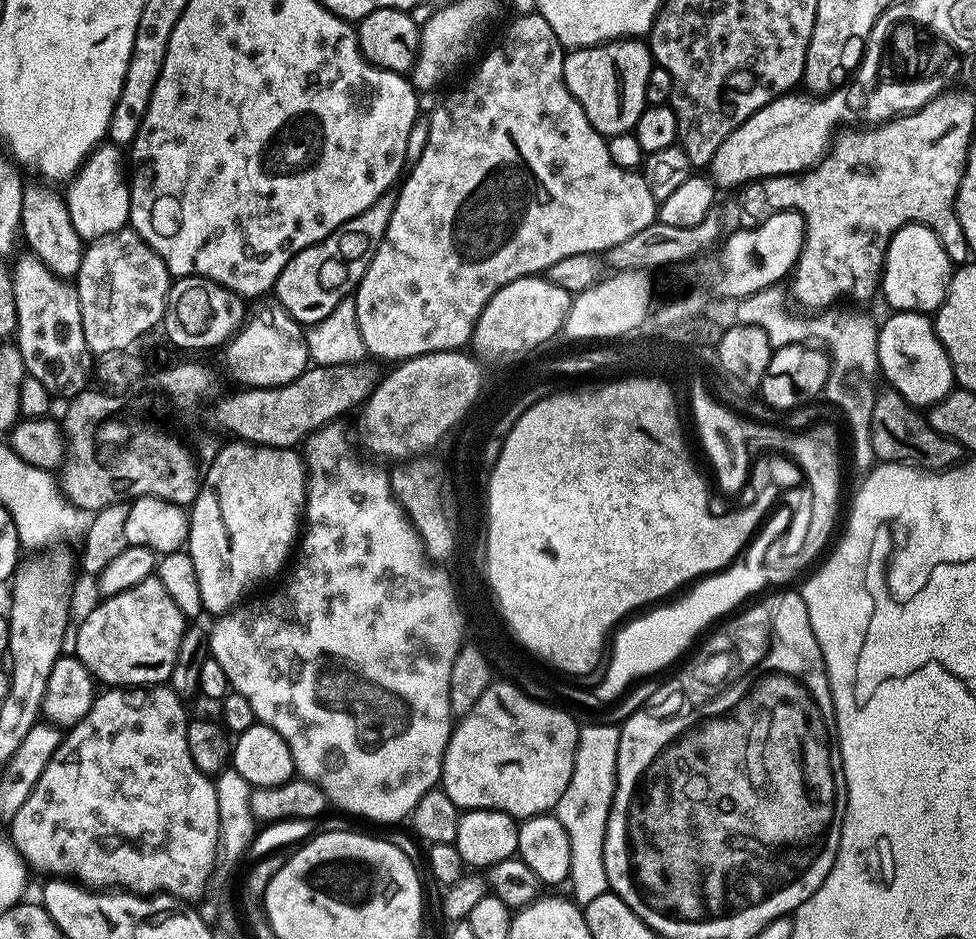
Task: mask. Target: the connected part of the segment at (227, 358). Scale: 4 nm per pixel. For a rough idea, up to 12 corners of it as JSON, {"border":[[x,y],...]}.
{"border":[[260,308],[223,349],[249,388],[277,388],[310,367],[301,325]]}

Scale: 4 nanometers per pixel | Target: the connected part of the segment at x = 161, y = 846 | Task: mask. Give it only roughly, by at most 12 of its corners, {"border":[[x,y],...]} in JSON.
{"border":[[116,686],[10,818],[29,869],[205,895],[185,701]]}

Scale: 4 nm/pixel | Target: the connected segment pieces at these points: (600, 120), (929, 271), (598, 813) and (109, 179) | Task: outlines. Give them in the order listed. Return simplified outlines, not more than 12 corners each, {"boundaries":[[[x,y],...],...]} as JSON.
{"boundaries":[[[640,38],[569,51],[564,81],[601,136],[632,132],[652,53]],[[924,224],[890,238],[889,309],[935,313],[954,265]],[[584,724],[554,815],[570,838],[571,899],[609,891],[604,839],[619,727]],[[101,143],[67,185],[85,242],[128,224],[121,149]]]}

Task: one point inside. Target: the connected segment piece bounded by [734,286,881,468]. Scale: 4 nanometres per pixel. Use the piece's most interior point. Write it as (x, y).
(850, 340)

